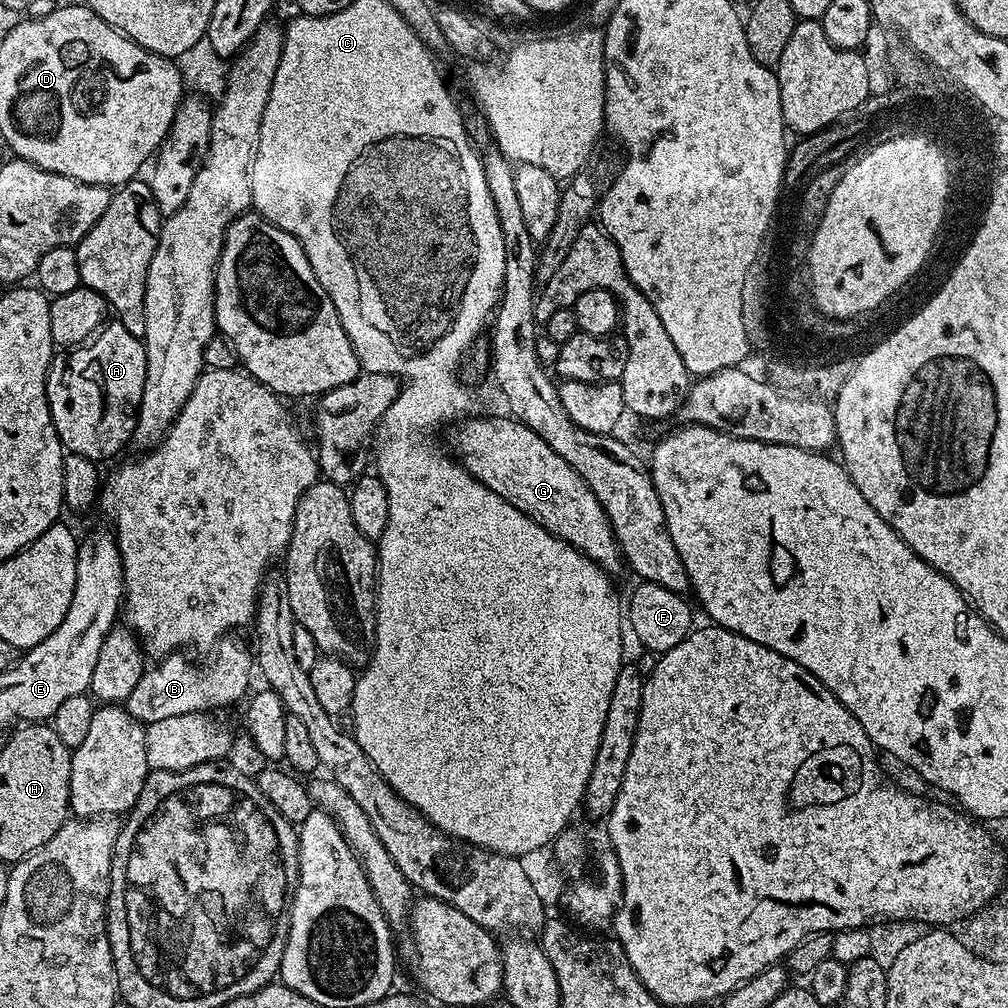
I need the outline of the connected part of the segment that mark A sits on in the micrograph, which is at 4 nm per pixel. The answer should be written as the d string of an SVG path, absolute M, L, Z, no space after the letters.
M118 322L105 323L91 340L81 343L76 347L80 348L74 349L73 352L64 352L61 356L59 353L59 355L53 359L52 365L48 368L48 405L50 406L50 414L52 415L52 421L56 427L56 433L60 439L60 443L64 445L68 452L82 454L91 460L103 462L103 460L110 459L111 456L118 455L124 447L129 447L132 439L132 431L136 428L136 412L140 408L142 390L146 382L146 350L144 349L143 339L134 334L130 334L130 330L126 330L126 326L122 326Z

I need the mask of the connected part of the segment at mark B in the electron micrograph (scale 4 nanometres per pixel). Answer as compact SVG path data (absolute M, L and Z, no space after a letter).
M229 634L216 645L211 653L212 661L199 668L187 660L187 655L173 654L159 661L157 668L149 667L127 698L126 707L130 715L147 726L162 722L162 718L174 718L178 714L191 712L211 713L212 708L224 708L235 700L243 701L249 695L248 683L254 676L254 656L239 640L239 635Z

